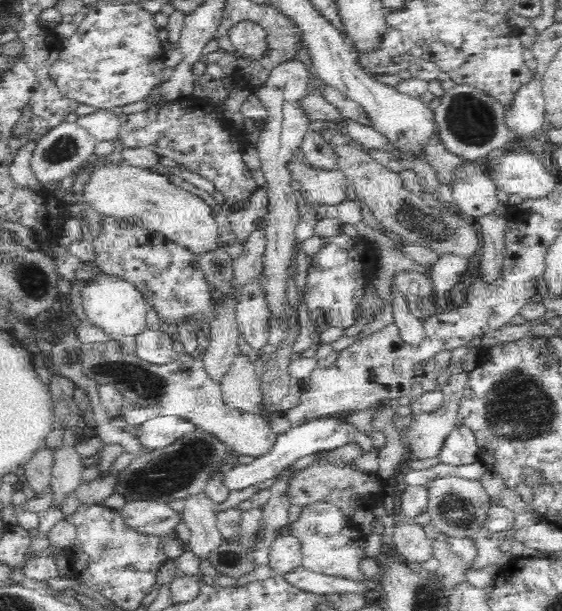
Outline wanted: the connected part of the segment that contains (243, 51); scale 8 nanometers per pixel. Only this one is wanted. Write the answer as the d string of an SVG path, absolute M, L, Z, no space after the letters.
M257 23L236 24L229 32L231 46L247 61L259 61L268 47L265 32Z

